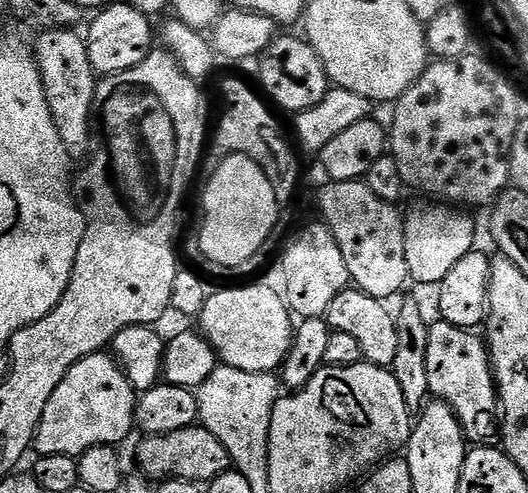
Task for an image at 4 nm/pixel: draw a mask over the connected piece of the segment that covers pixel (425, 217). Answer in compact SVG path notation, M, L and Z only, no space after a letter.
M426 202L406 211L404 248L410 279L419 284L438 285L463 256L474 249L477 230L466 211L455 206Z

